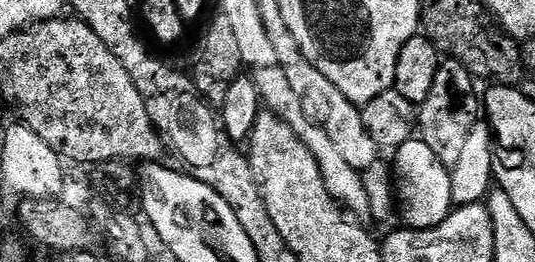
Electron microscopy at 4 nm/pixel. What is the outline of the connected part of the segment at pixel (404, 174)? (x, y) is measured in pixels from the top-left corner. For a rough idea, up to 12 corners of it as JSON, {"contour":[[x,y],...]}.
{"contour":[[420,139],[391,161],[395,205],[410,229],[455,206],[449,170]]}

